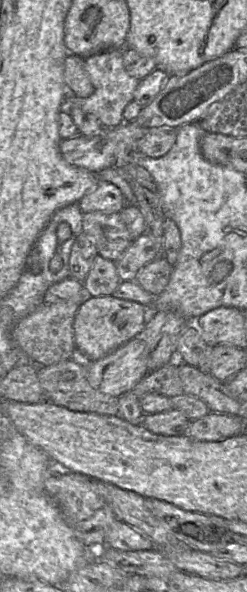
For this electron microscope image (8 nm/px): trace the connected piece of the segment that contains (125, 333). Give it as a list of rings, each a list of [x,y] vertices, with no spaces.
[[[112,295],[86,297],[73,323],[75,344],[83,361],[90,363],[101,359],[137,337],[150,320],[152,309],[147,307],[141,303],[119,299]]]

